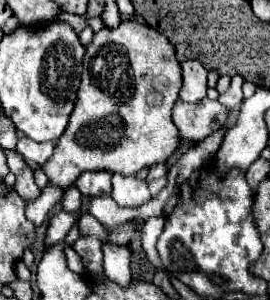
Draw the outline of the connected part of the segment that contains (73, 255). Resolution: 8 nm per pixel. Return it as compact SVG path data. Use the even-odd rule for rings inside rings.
M66 247L64 251L66 251L66 261L68 261L68 267L70 267L74 273L86 275L86 267L84 267L84 263L82 263L80 255L78 255L72 247Z

